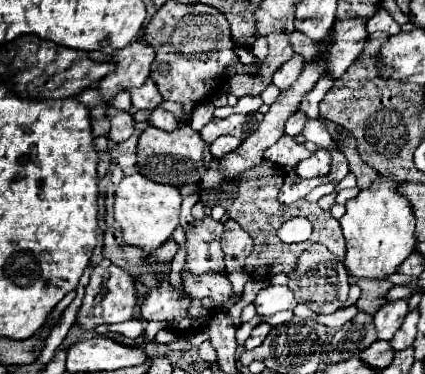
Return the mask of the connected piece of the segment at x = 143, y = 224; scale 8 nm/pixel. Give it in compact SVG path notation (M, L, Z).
M130 175L120 181L114 195L114 219L122 229L122 239L126 245L134 245L144 249L146 253L156 251L166 239L170 239L172 231L180 219L182 195L176 187L158 185L144 175Z

